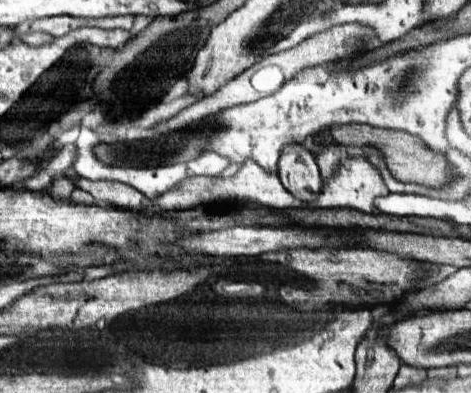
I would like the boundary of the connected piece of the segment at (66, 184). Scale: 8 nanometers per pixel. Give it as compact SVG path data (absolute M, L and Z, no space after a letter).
M63 175L63 177L59 177L59 179L57 179L47 191L43 191L43 193L47 193L47 195L53 197L53 199L71 201L71 193L73 193L75 189L77 189L77 187L75 187L75 179Z

